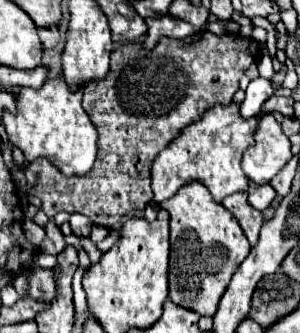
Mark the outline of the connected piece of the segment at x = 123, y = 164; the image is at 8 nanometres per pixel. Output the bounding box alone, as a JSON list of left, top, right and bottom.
[26,30,260,228]

